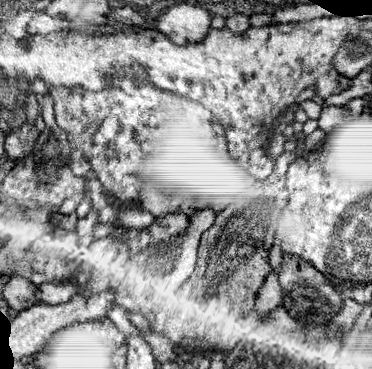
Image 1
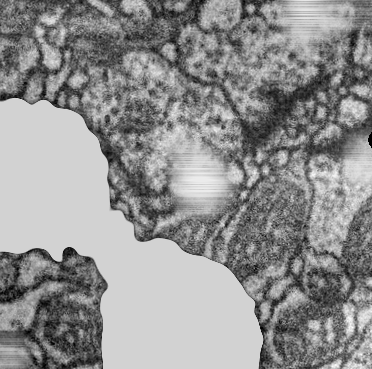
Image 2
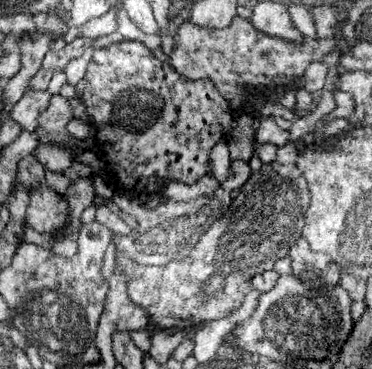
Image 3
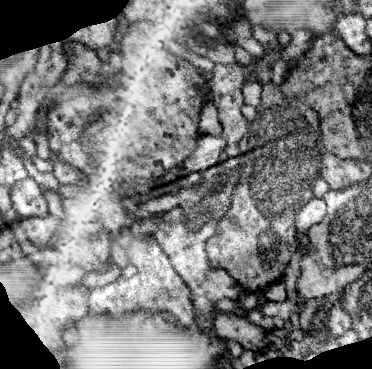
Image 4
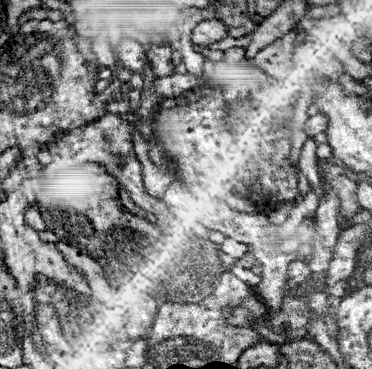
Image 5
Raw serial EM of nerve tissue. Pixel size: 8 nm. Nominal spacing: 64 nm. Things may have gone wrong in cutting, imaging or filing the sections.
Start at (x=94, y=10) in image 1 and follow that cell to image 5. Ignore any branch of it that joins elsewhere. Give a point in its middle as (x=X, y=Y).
(x=314, y=126)

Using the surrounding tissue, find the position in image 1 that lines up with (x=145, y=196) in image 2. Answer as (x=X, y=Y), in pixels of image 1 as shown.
(x=122, y=219)

